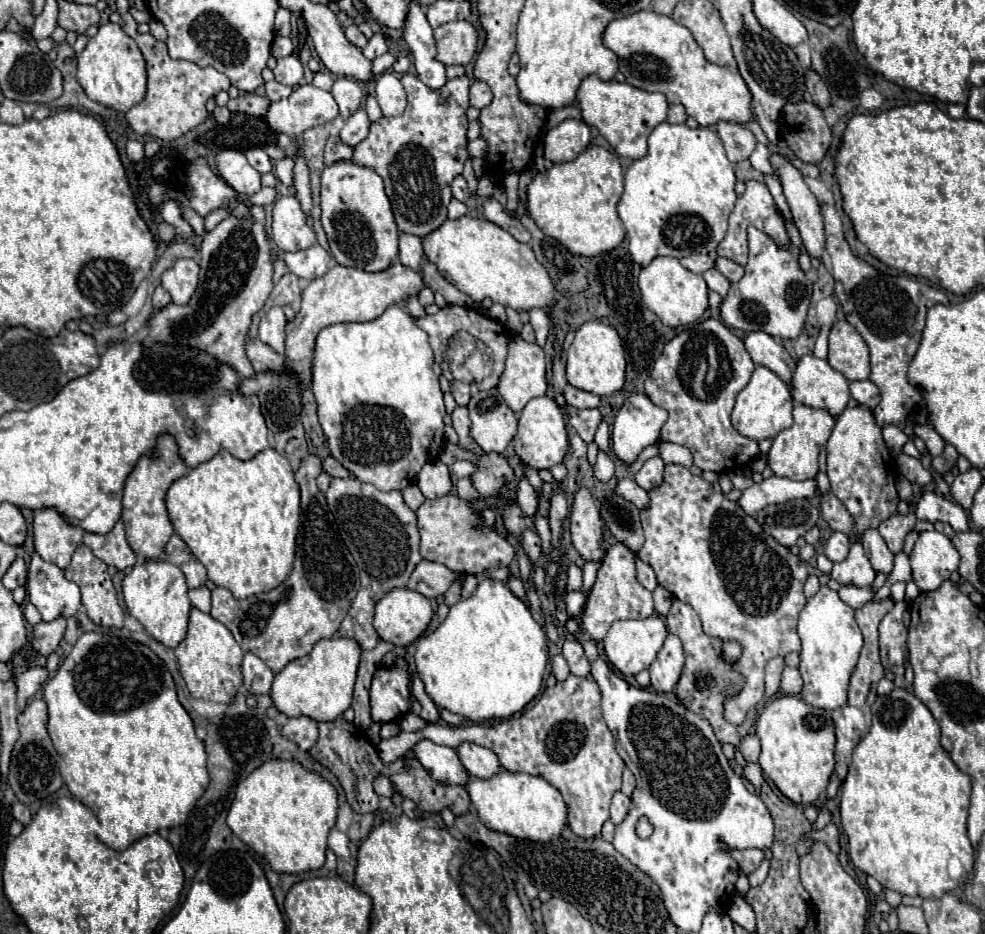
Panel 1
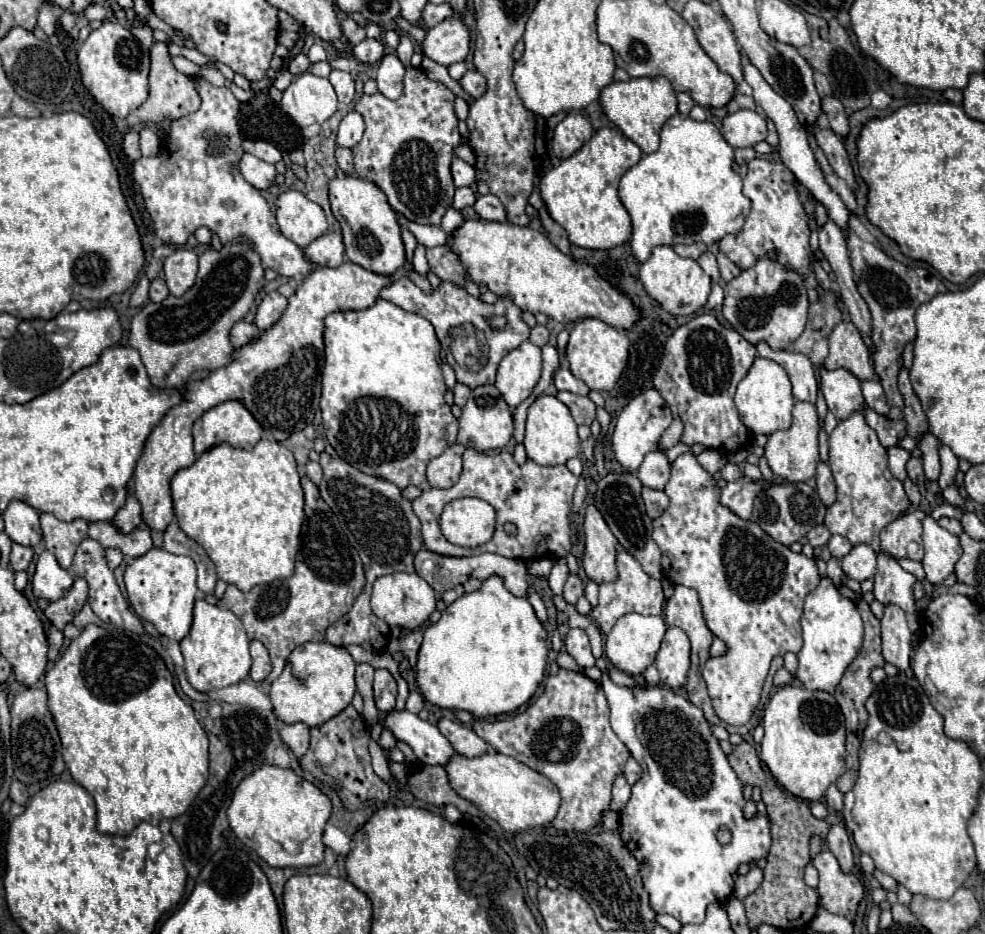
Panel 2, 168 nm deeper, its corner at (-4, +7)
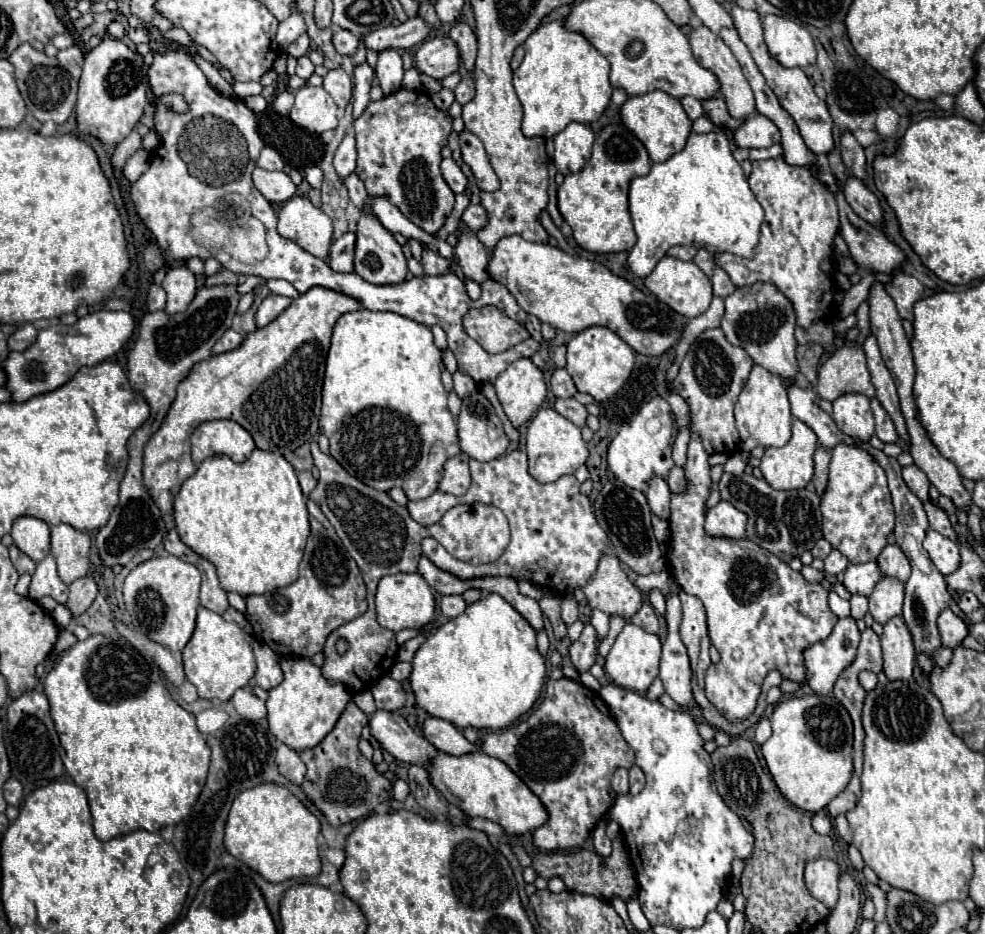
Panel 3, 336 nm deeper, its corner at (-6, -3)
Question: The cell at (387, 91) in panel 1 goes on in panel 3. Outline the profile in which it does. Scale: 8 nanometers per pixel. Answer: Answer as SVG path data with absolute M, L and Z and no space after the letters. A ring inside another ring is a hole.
M381 51L375 67L375 75L379 79L379 87L385 95L393 95L401 89L403 81L403 61L397 51Z

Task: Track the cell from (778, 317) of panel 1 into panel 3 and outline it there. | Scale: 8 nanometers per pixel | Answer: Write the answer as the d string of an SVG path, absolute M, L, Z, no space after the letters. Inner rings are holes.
M755 283L749 287L739 287L733 295L725 297L725 315L721 329L729 343L739 345L747 355L761 367L771 373L777 373L783 379L793 379L797 375L795 361L795 309L793 303L773 285L773 283Z

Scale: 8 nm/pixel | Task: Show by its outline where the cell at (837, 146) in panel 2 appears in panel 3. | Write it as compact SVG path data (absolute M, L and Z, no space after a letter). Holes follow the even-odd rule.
M849 175L847 181L843 183L843 193L845 193L845 199L851 205L851 209L861 219L865 219L867 223L873 223L873 225L881 223L883 213L881 213L881 207L879 207L879 199L863 185L863 181Z

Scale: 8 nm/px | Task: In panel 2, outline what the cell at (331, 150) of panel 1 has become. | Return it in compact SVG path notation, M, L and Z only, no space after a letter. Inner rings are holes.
M337 149L335 151L335 157L337 157L337 163L339 163L339 169L347 175L353 175L353 153L349 149Z

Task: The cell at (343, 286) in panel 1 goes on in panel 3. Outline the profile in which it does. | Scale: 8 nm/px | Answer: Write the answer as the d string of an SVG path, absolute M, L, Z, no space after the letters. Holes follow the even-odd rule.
M311 287L307 293L299 295L291 301L291 305L267 327L257 329L245 337L241 347L215 355L209 361L197 363L189 377L179 383L177 397L159 427L159 431L149 439L145 445L143 455L143 485L147 487L149 497L159 507L161 515L173 513L173 497L179 491L181 483L197 471L197 465L191 459L191 443L189 437L195 427L199 427L205 421L213 419L231 419L237 421L241 427L245 427L259 449L287 455L289 451L295 451L301 443L311 441L315 433L319 431L317 421L321 415L321 389L323 389L323 375L325 375L325 359L329 351L329 339L331 329L335 321L349 311L357 311L361 303L345 293L329 291L325 287Z

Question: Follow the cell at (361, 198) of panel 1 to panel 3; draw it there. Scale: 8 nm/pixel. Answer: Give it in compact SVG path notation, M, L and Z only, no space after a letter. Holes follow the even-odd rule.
M371 209L361 211L361 219L357 221L355 235L357 235L355 273L359 277L375 285L391 285L391 283L401 283L407 279L407 259L401 251L401 245L395 241L395 237L385 227L381 227L381 221L373 215Z

